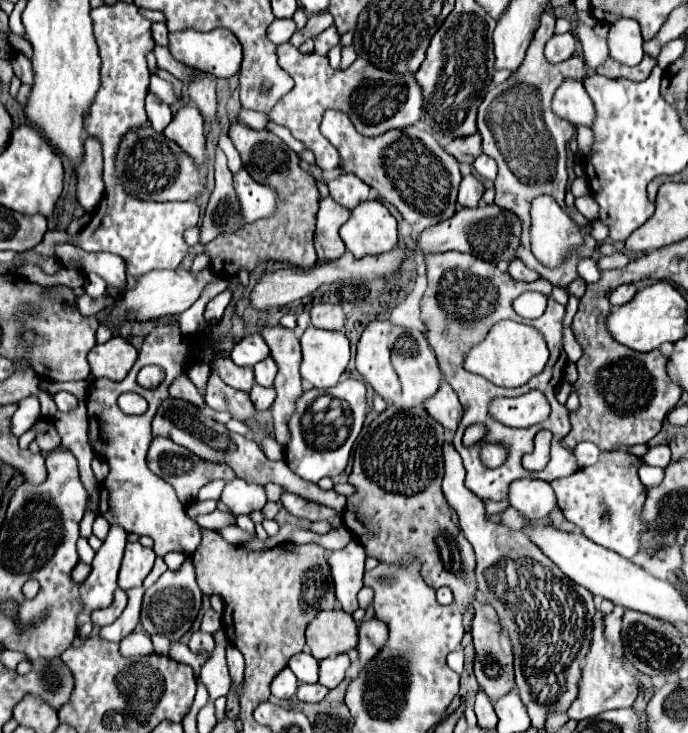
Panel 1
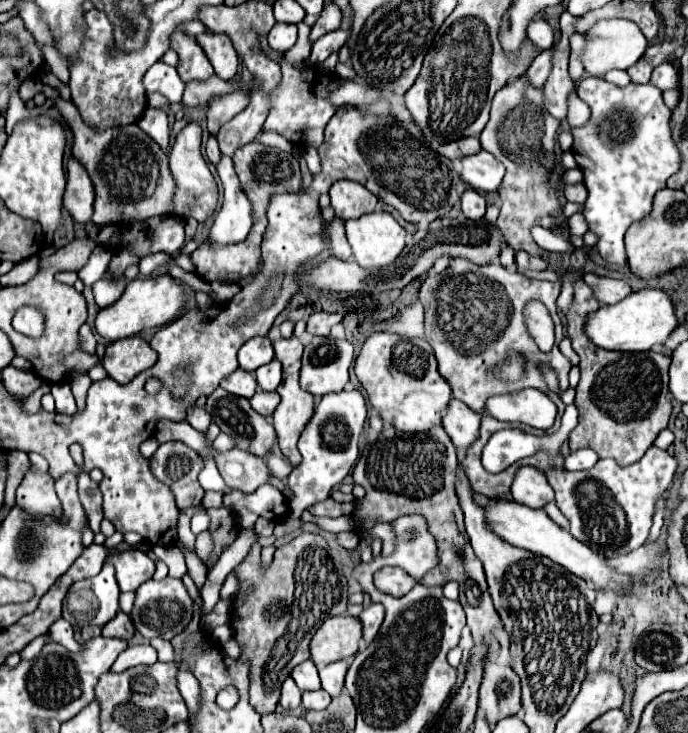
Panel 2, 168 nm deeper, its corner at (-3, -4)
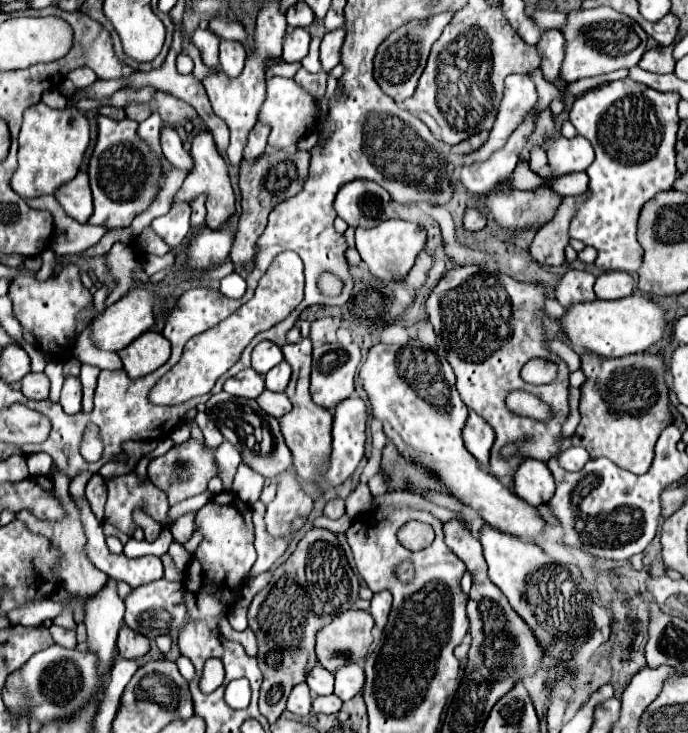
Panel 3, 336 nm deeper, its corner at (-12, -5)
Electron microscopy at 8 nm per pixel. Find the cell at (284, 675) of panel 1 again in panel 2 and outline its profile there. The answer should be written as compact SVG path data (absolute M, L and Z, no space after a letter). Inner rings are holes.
M287 678L283 682L283 690L281 690L281 700L279 704L285 710L295 710L301 706L301 690L297 688L297 684L293 682L293 678Z

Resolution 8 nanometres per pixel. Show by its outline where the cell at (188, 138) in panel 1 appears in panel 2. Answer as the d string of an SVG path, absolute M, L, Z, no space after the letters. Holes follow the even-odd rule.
M197 122L187 124L175 138L175 146L169 156L169 168L175 180L175 194L169 214L177 218L195 218L197 222L205 222L217 208L219 192L215 178L201 154L201 126Z

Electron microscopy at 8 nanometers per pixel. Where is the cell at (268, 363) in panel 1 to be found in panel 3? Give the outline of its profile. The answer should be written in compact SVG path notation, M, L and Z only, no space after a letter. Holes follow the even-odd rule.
M282 361L280 365L276 365L272 371L268 371L264 375L266 379L266 389L270 391L284 391L288 387L288 381L290 381L290 375L292 375L292 369L286 361Z

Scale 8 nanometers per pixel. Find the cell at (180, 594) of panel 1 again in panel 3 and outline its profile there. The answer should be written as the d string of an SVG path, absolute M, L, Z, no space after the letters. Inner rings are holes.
M166 579L152 581L148 585L132 589L132 593L126 597L126 615L124 623L138 631L144 633L146 637L156 639L158 635L168 635L174 629L182 629L188 619L188 611L184 605L184 585L182 583L172 583Z

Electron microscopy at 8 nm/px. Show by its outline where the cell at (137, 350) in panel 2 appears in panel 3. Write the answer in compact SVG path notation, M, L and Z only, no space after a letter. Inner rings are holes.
M156 331L142 333L132 345L124 347L120 353L124 371L130 379L140 379L158 367L162 367L170 357L170 343Z

